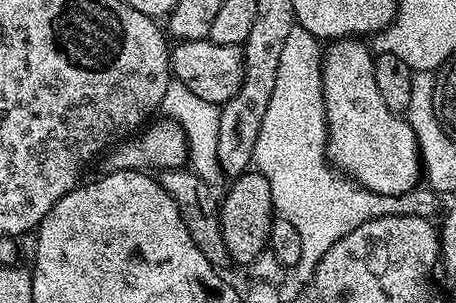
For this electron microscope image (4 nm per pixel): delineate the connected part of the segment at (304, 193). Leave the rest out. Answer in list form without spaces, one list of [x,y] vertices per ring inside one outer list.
[[[296,25],[283,46],[277,80],[266,108],[262,137],[254,145],[255,170],[270,181],[270,197],[275,214],[298,229],[302,241],[302,261],[294,275],[311,280],[316,267],[339,239],[358,225],[387,215],[413,215],[432,219],[437,192],[427,185],[417,185],[401,195],[383,195],[355,183],[328,162],[328,122],[324,96],[320,94],[322,43],[306,29]]]

